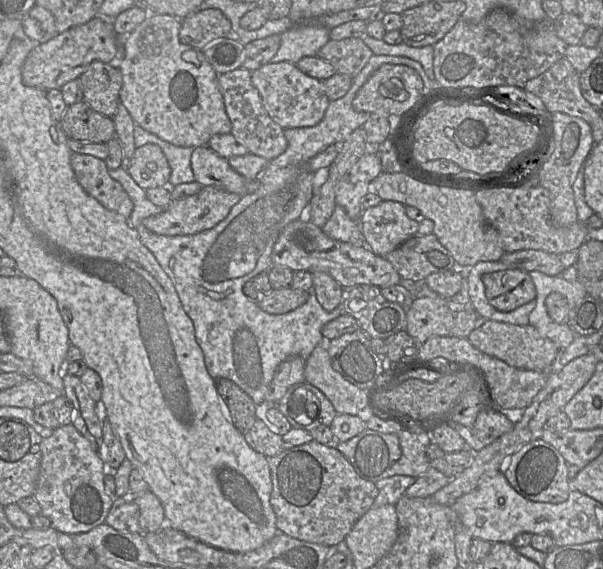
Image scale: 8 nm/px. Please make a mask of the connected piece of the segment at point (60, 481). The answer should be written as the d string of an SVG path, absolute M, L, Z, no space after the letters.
M72 424L54 429L53 434L42 442L39 480L33 495L41 505L41 515L51 520L53 528L68 534L86 533L105 523L114 502L105 491L104 478L107 472L101 454Z

